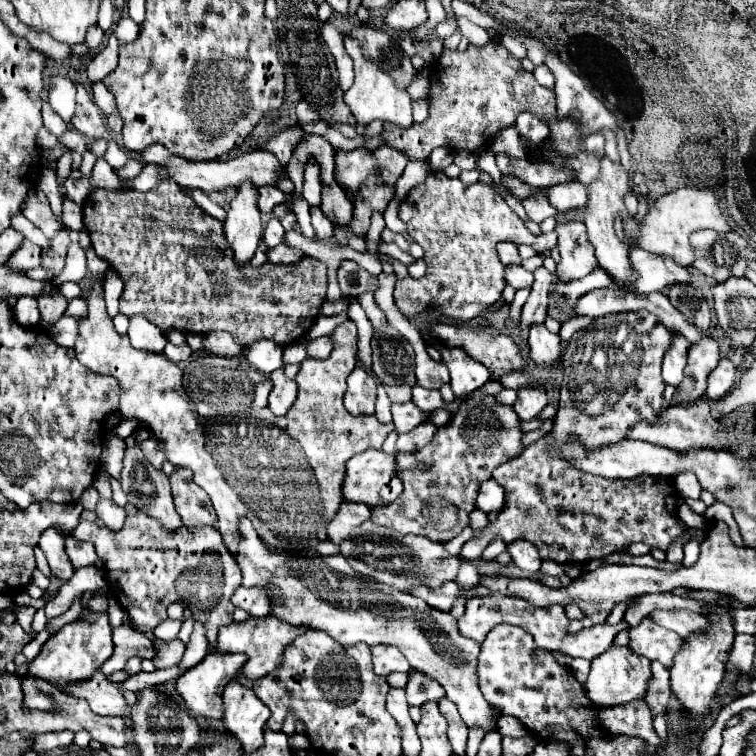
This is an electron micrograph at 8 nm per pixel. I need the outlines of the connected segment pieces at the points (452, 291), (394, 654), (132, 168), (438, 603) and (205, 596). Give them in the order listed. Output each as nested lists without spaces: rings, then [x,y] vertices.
[[[429,173],[423,183],[415,185],[409,191],[409,195],[399,205],[399,219],[405,223],[407,235],[423,247],[425,251],[423,261],[427,265],[425,277],[413,279],[407,275],[405,279],[399,279],[395,285],[395,305],[407,319],[417,319],[427,309],[437,309],[449,321],[455,323],[471,321],[473,317],[481,315],[487,305],[495,303],[505,287],[505,271],[503,271],[505,267],[499,263],[495,251],[495,245],[499,241],[515,241],[519,245],[527,243],[539,255],[549,255],[549,251],[557,245],[555,231],[543,237],[529,233],[523,221],[513,213],[513,209],[503,201],[503,197],[493,187],[483,183],[465,187],[459,179],[449,179],[443,173]]]
[[[373,645],[371,653],[373,653],[373,671],[381,677],[387,677],[393,671],[407,673],[411,669],[411,665],[407,663],[407,659],[403,657],[403,653],[397,647]]]
[[[131,157],[131,159],[125,163],[125,167],[115,169],[115,173],[117,173],[121,179],[133,179],[135,175],[141,173],[141,169],[143,169],[143,163],[141,163],[137,157]]]
[[[455,581],[443,583],[443,585],[437,587],[437,589],[431,589],[431,587],[421,585],[421,587],[409,589],[407,593],[411,593],[413,597],[423,599],[427,605],[431,605],[431,607],[435,607],[435,609],[449,611],[451,605],[453,605],[453,601],[455,601],[455,597],[459,595],[459,585],[457,585]]]
[[[131,503],[125,511],[125,527],[119,533],[83,519],[71,533],[75,539],[95,543],[97,557],[107,565],[107,591],[127,611],[129,621],[139,633],[153,631],[165,621],[169,603],[183,603],[191,609],[193,621],[199,621],[205,627],[209,647],[215,647],[219,627],[233,623],[235,607],[231,605],[231,595],[241,585],[241,571],[223,545],[219,531],[215,527],[181,527],[179,531],[169,533]]]

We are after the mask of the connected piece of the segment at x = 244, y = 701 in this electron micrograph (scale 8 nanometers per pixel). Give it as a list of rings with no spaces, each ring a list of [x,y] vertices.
[[[233,679],[223,691],[225,727],[227,733],[243,743],[245,753],[253,753],[263,745],[263,727],[271,715],[269,707],[237,679]]]

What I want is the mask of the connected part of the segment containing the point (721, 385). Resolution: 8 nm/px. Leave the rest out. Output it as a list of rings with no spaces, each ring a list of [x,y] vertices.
[[[723,357],[719,361],[719,365],[709,373],[707,393],[705,395],[709,399],[721,399],[721,397],[725,397],[731,391],[731,387],[735,385],[735,379],[737,379],[735,365],[727,357]]]

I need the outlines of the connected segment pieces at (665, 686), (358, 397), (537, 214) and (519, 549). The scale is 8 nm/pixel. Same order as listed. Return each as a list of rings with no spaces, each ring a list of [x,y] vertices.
[[[652,661],[651,670],[653,677],[649,684],[646,701],[654,718],[668,708],[671,685],[669,685],[669,669],[658,661]]]
[[[355,367],[347,377],[345,407],[351,415],[373,415],[377,397],[377,379],[363,367]]]
[[[539,189],[531,197],[523,199],[523,207],[527,211],[527,217],[533,219],[535,223],[543,223],[543,219],[547,219],[551,215],[557,215],[557,209],[553,209],[553,205],[549,203],[543,189]]]
[[[517,539],[515,543],[507,545],[507,551],[511,553],[513,563],[519,569],[531,571],[531,573],[537,573],[541,569],[541,561],[543,559],[539,559],[539,551],[535,551],[533,543],[527,543],[525,539]]]

